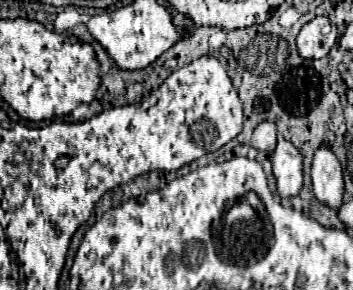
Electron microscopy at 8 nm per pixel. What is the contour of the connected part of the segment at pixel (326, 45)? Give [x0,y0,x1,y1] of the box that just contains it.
[298,17,336,59]

